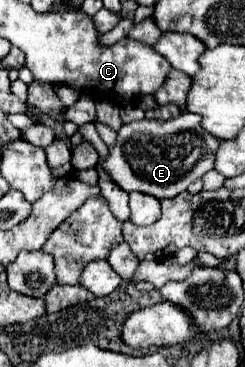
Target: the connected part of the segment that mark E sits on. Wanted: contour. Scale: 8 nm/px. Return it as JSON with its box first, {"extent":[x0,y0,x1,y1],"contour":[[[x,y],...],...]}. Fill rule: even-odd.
{"extent":[103,111,223,199],"contour":[[[187,111],[165,123],[153,119],[133,121],[123,125],[117,133],[117,143],[109,149],[111,155],[103,167],[127,193],[141,191],[157,199],[169,199],[183,193],[187,185],[213,169],[213,155],[217,153],[221,141],[223,139],[209,135],[201,127],[201,115]]]}

